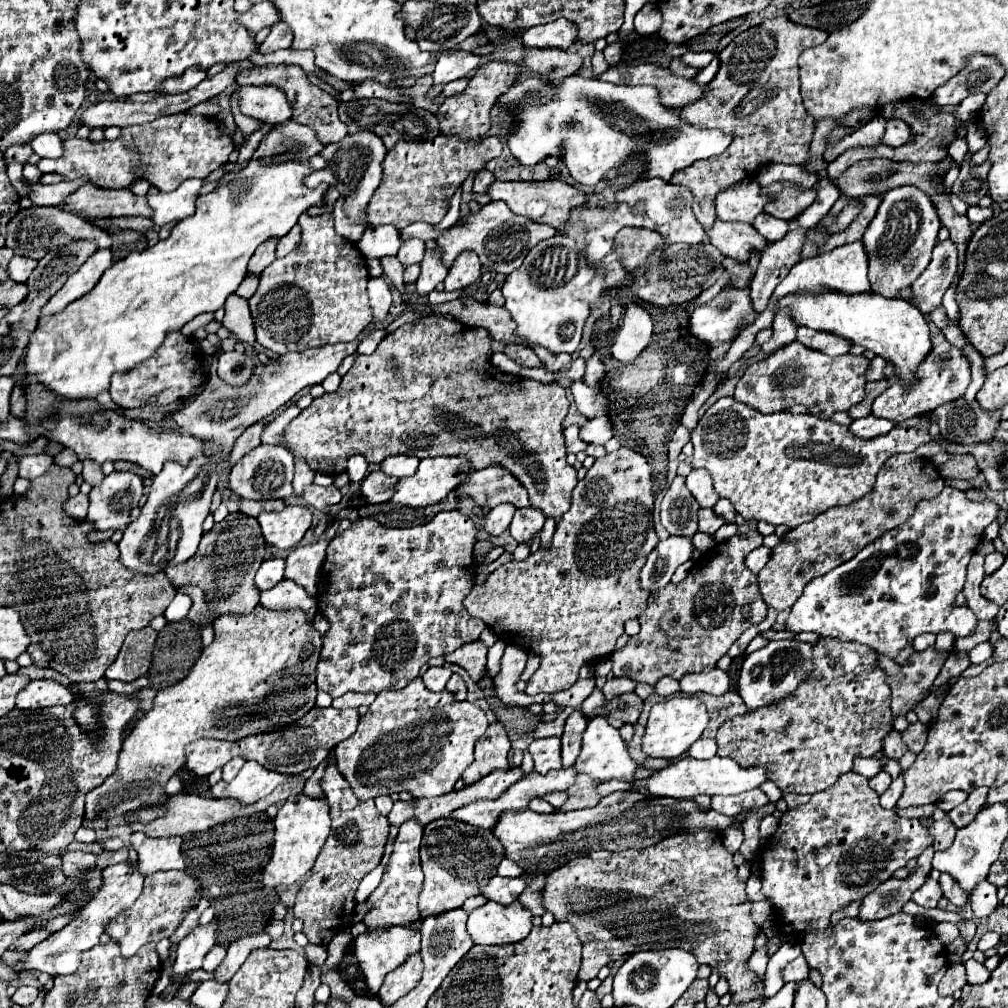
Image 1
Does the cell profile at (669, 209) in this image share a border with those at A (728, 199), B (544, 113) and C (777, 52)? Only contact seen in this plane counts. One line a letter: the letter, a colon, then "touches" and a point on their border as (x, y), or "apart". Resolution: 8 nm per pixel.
A: apart
B: touches (654, 177)
C: touches (692, 202)

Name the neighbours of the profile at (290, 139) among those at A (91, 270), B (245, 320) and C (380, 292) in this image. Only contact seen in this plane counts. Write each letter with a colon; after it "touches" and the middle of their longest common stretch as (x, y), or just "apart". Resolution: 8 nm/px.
A: touches (80, 296)
B: touches (227, 297)
C: apart

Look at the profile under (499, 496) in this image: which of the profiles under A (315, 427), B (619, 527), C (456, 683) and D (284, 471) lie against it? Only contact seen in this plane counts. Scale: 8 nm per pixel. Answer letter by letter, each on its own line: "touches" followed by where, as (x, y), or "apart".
A: touches (511, 474)
B: apart
C: apart
D: apart

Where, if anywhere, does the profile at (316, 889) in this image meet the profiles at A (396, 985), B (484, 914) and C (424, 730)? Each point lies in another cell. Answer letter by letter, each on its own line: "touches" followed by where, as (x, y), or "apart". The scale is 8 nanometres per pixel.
A: apart
B: apart
C: touches (350, 786)

